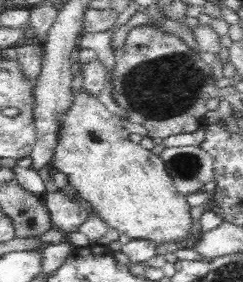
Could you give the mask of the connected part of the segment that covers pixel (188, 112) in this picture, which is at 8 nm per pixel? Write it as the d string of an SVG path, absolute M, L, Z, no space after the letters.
M154 25L136 26L126 36L122 48L115 51L112 49L114 58L112 93L119 107L127 111L129 121L142 125L148 130L148 136L152 139L165 139L172 135L194 133L207 125L204 123L204 116L208 112L206 105L210 99L219 98L219 90L215 86L209 58L197 49L187 46L182 39Z

